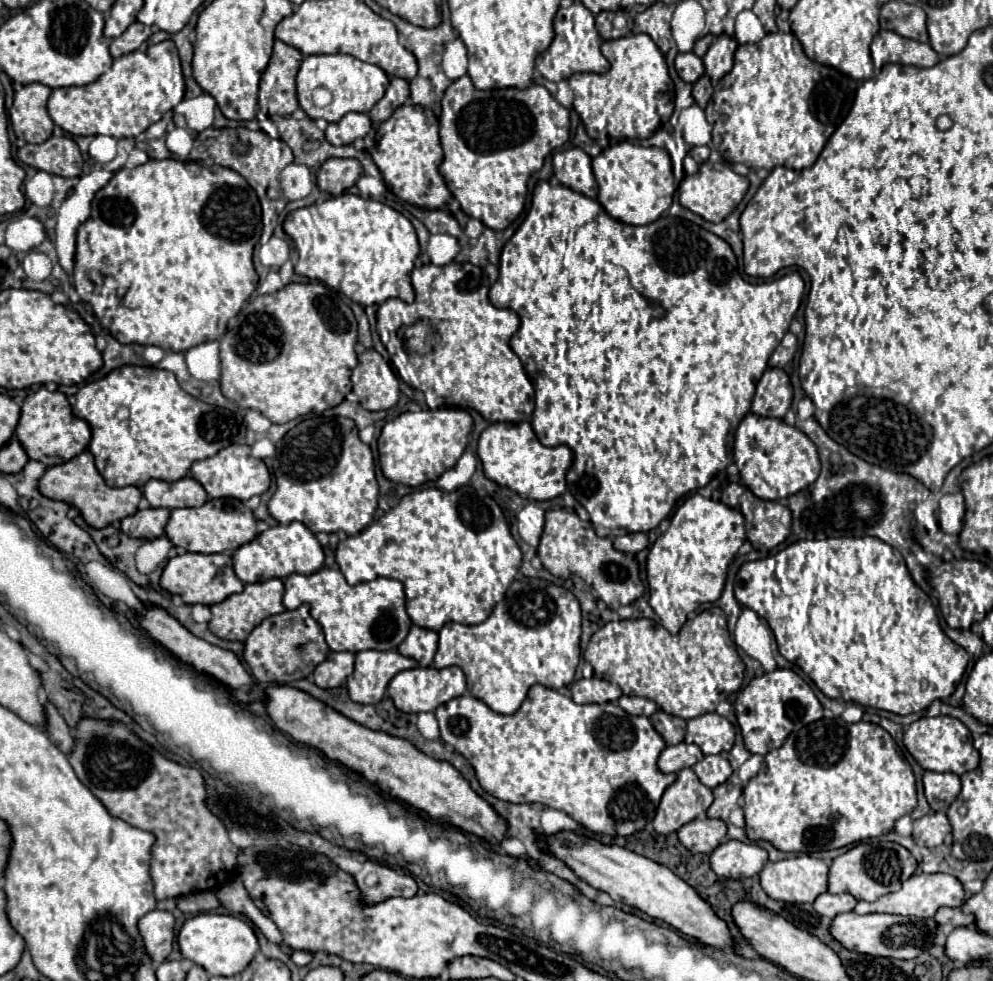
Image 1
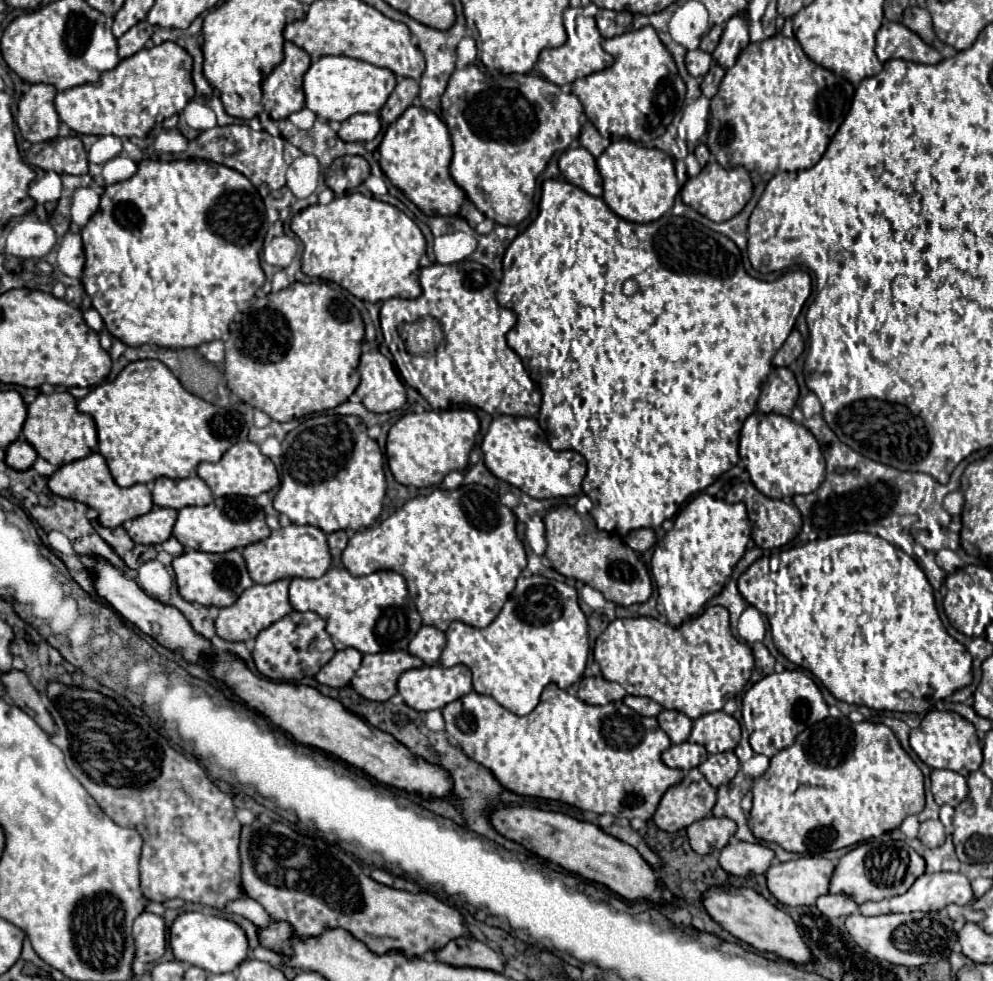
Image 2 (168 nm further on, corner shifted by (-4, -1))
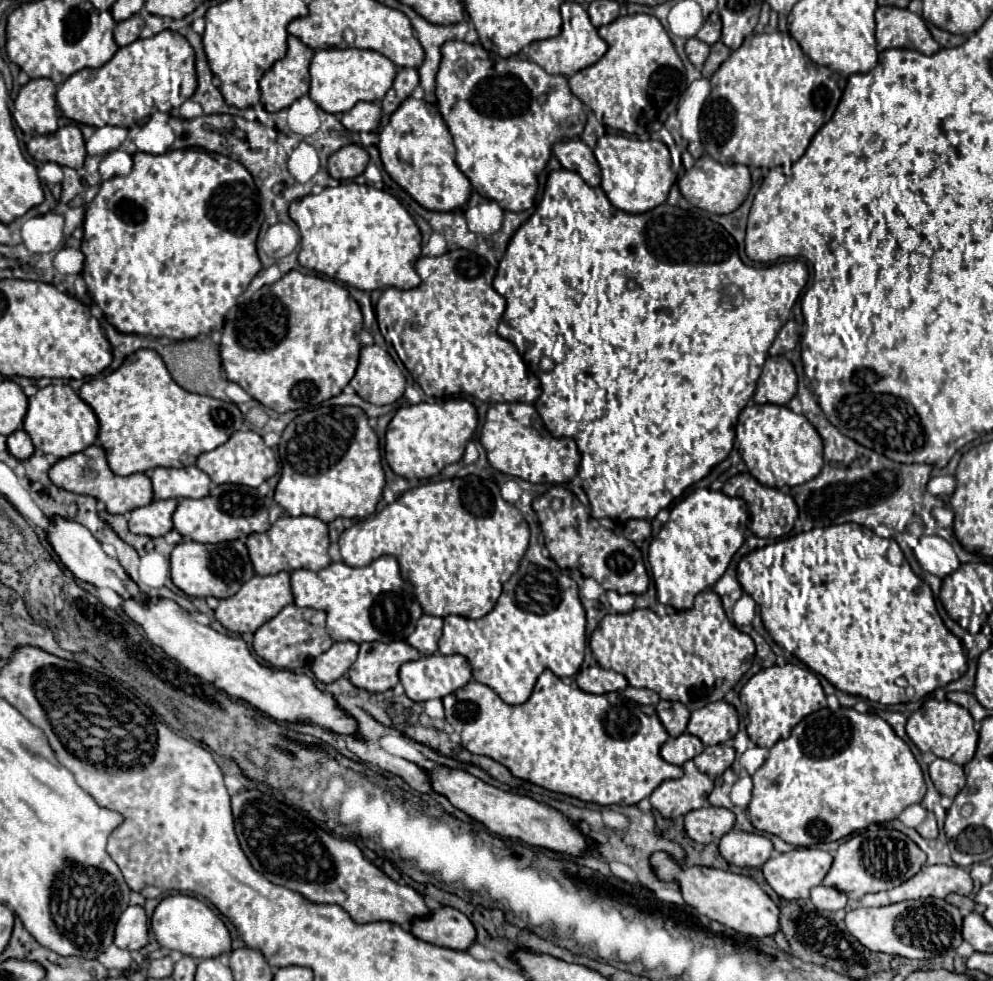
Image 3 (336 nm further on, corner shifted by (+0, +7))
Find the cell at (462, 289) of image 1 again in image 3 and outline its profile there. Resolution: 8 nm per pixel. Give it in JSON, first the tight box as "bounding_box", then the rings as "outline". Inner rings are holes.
{"bounding_box":[375,249,542,403],"outline":[[[455,249],[455,251],[449,251],[441,257],[419,257],[415,262],[415,270],[421,277],[421,285],[415,287],[415,289],[403,291],[391,287],[386,289],[375,306],[376,318],[379,325],[379,330],[385,340],[391,344],[396,351],[398,357],[403,362],[408,372],[413,375],[413,379],[421,385],[423,393],[427,397],[445,397],[445,395],[471,395],[475,399],[481,399],[481,401],[487,401],[487,403],[513,403],[513,402],[527,402],[534,403],[542,393],[539,379],[528,369],[525,365],[525,361],[521,359],[521,355],[517,353],[515,345],[511,345],[511,341],[503,339],[497,335],[497,323],[505,311],[505,299],[493,289],[491,281],[493,281],[493,275],[489,271],[489,263],[467,251],[467,249]]]}

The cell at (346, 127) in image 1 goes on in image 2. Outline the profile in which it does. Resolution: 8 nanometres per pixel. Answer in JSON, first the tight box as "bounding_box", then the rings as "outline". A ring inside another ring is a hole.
{"bounding_box":[337,113,381,141],"outline":[[[359,113],[351,115],[341,123],[341,129],[337,135],[343,141],[373,141],[381,129],[381,119],[371,113]]]}

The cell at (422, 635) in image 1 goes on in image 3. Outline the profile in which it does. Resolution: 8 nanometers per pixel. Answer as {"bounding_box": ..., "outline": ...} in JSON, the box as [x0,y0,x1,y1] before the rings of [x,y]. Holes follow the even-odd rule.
{"bounding_box":[409,615,443,655],"outline":[[[423,615],[417,621],[415,631],[409,635],[409,643],[421,653],[421,655],[433,655],[439,651],[437,641],[441,637],[441,629],[443,629],[443,619],[441,617],[433,617],[433,615]]]}

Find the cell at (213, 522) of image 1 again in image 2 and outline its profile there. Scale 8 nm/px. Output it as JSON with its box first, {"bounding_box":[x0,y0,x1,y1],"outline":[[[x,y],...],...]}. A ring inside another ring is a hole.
{"bounding_box":[173,497,271,553],"outline":[[[253,497],[217,499],[217,503],[209,503],[205,507],[183,507],[173,527],[173,535],[185,549],[207,553],[225,553],[231,549],[241,549],[255,541],[267,539],[269,533],[271,529],[265,525],[265,513]]]}

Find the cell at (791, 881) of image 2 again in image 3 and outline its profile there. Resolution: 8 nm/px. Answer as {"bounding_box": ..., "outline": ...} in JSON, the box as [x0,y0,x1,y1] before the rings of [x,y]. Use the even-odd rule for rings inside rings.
{"bounding_box":[763,847,833,899],"outline":[[[799,847],[799,849],[793,849],[789,853],[779,853],[777,857],[769,859],[763,865],[763,875],[765,875],[765,881],[773,887],[773,891],[779,897],[783,897],[783,899],[807,899],[811,887],[819,885],[823,881],[823,877],[827,875],[831,861],[833,861],[833,857],[827,851]]]}

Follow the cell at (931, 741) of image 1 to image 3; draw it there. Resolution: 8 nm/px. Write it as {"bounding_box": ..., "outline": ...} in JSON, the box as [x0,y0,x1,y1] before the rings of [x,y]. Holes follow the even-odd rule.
{"bounding_box":[907,697,977,765],"outline":[[[935,697],[925,699],[923,705],[909,717],[907,735],[919,747],[919,751],[933,751],[937,757],[949,759],[957,765],[969,763],[977,749],[977,731],[969,711],[951,701],[937,701]]]}

